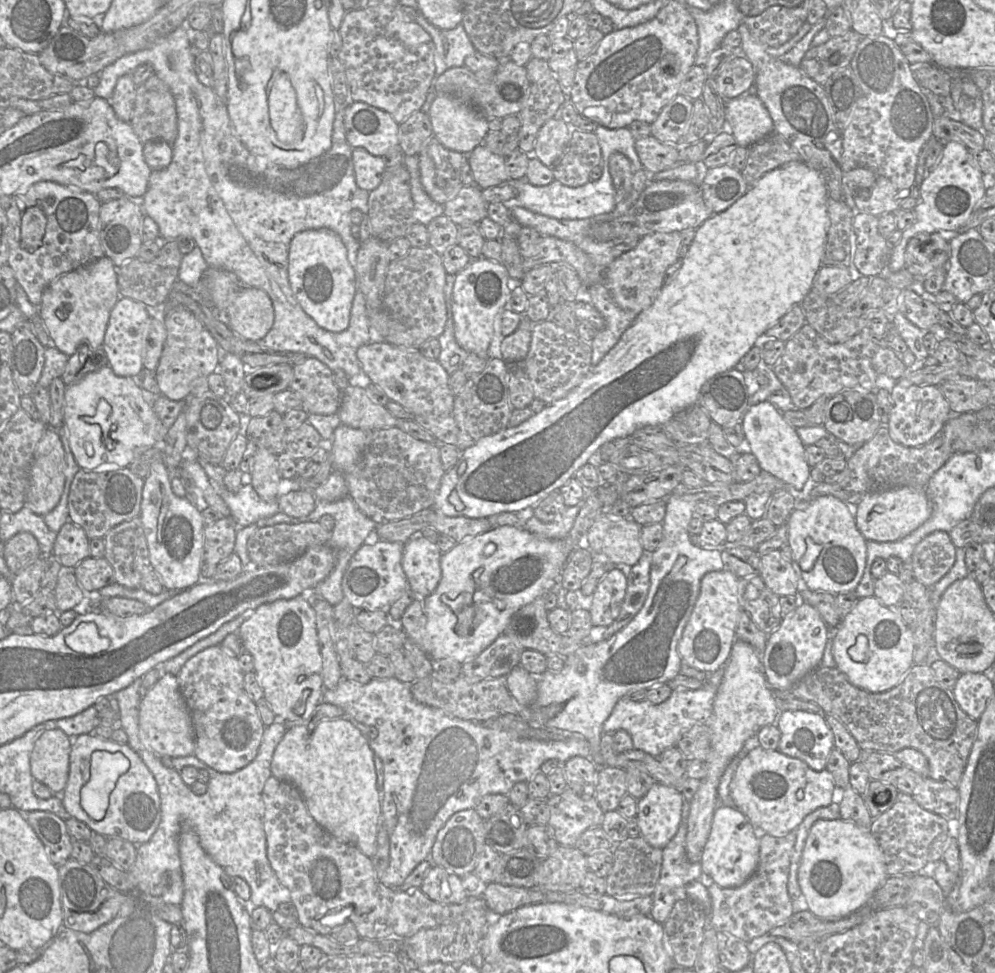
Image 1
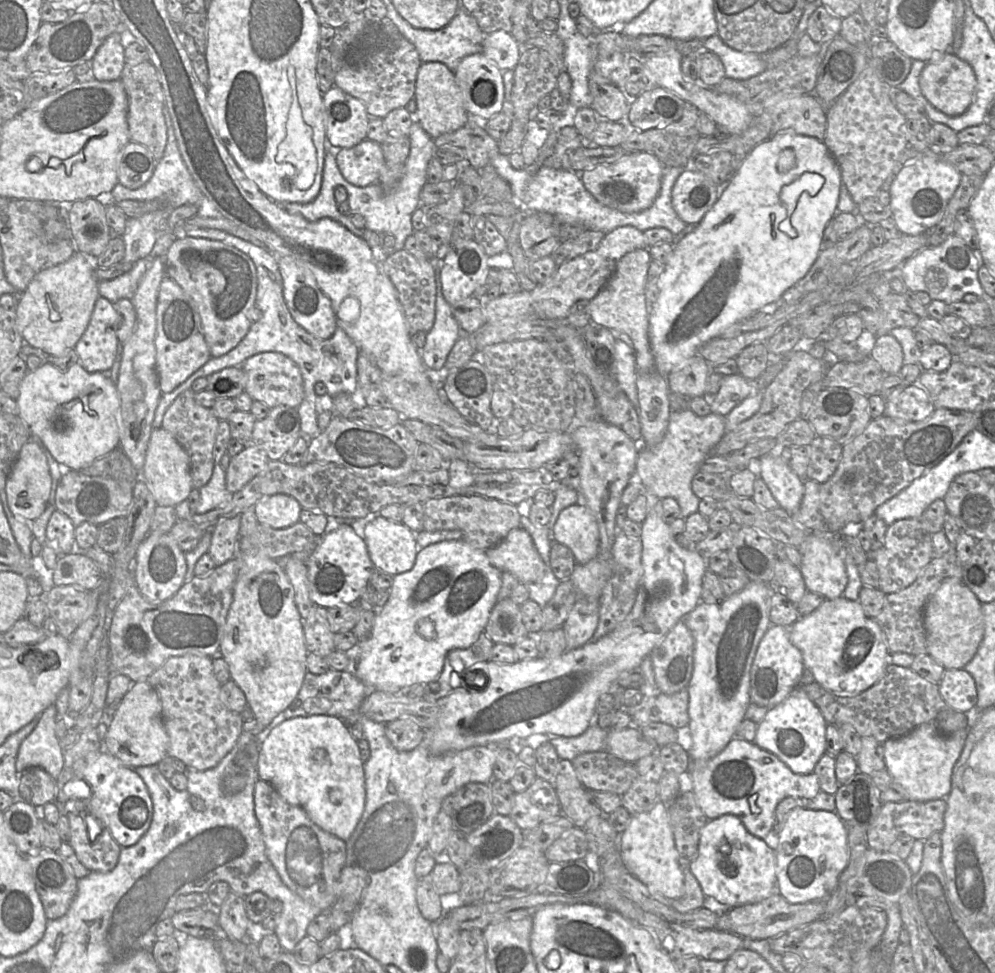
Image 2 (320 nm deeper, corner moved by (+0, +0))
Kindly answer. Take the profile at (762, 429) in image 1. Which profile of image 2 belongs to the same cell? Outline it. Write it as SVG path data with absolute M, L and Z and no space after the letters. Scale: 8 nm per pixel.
M777 454L760 458L760 475L779 506L789 514L798 510L804 493L804 480L799 478Z

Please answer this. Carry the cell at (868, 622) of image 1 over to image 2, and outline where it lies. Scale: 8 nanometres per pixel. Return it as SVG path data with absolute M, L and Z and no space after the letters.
M840 596L833 600L825 599L818 608L789 627L791 643L797 647L803 657L804 667L811 671L815 682L839 696L852 697L877 683L890 664L890 655L885 635L874 620L865 615L858 600L853 601Z

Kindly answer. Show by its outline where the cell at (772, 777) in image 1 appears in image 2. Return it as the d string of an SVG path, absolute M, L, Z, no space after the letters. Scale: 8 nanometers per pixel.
M732 738L719 754L705 763L691 763L688 771L696 802L709 820L725 814L735 815L750 834L761 839L773 828L775 810L781 800L786 797L812 799L821 791L819 780L813 772L807 775L795 774L777 756L743 739Z

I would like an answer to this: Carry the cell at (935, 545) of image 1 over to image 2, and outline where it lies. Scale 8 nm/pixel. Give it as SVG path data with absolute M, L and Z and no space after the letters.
M902 519L887 526L884 545L868 553L868 559L873 559L879 572L878 589L885 594L898 592L910 586L922 569L933 558L932 534L927 532L918 519Z

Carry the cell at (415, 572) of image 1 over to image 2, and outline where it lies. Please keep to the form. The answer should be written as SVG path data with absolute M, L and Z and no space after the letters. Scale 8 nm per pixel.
M378 515L364 528L364 541L374 567L392 576L409 571L416 560L415 532L403 522Z

